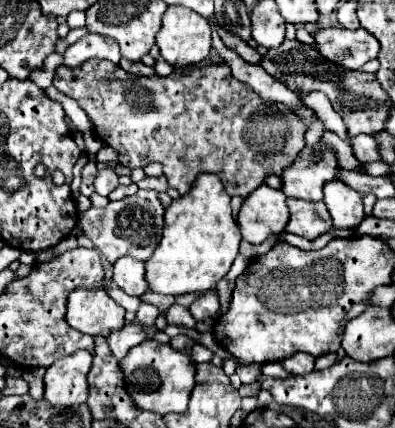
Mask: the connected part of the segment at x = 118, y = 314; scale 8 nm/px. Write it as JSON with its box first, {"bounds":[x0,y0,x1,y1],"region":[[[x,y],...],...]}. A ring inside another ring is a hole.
{"bounds":[66,282,124,336],"region":[[[102,282],[98,290],[76,288],[66,302],[66,322],[90,336],[106,336],[108,332],[124,326],[124,308],[116,304],[106,292]]]}

